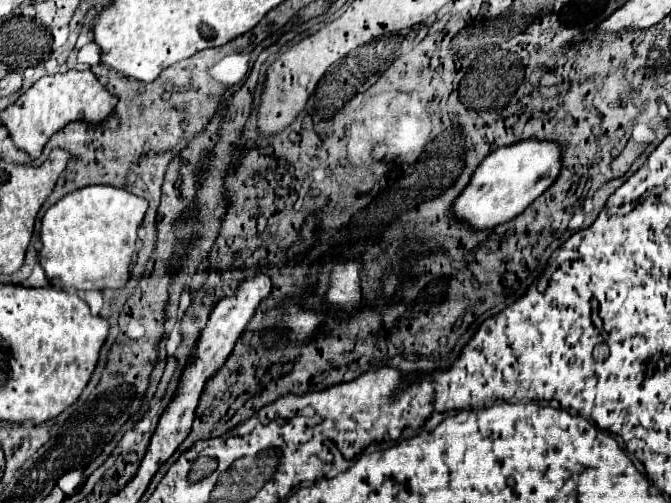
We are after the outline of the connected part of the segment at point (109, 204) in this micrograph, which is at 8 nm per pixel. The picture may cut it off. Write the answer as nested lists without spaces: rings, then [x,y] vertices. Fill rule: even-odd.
[[[86,186],[56,202],[42,218],[40,264],[50,284],[66,290],[118,290],[130,280],[138,228],[148,202],[114,186]]]

